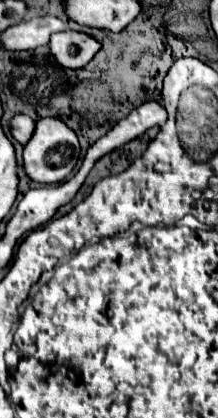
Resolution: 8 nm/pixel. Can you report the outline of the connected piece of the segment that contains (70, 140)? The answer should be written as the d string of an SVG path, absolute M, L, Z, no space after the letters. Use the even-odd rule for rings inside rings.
M44 117L36 121L32 139L24 145L24 169L36 183L60 183L64 181L80 159L80 143L76 133L58 117Z

